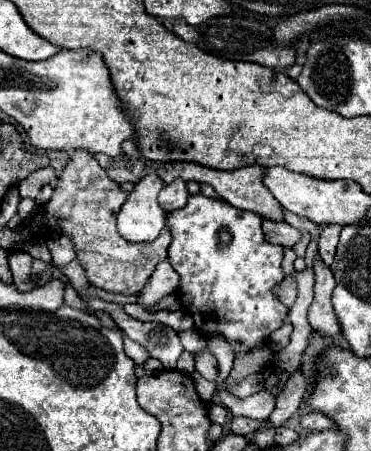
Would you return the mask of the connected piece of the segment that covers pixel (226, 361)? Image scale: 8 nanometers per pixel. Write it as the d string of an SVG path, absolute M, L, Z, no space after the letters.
M211 336L211 338L207 338L207 346L209 346L209 350L215 354L215 358L217 358L217 366L219 366L219 378L217 378L217 386L219 384L223 384L225 382L225 378L229 376L229 372L231 372L231 366L233 366L233 350L231 350L231 346L225 342L225 338L221 338L221 336Z

